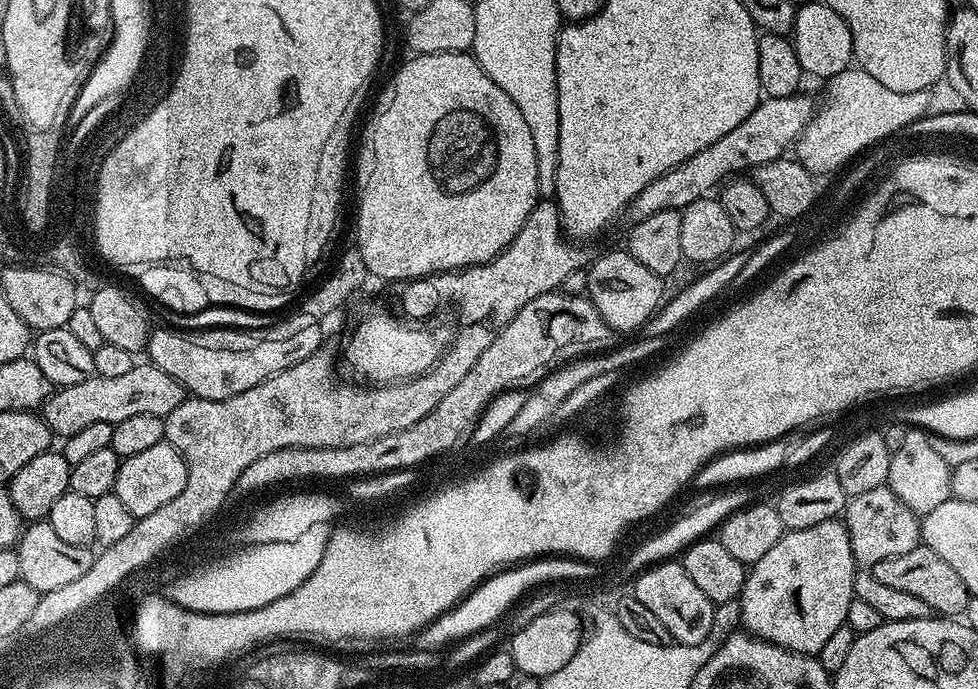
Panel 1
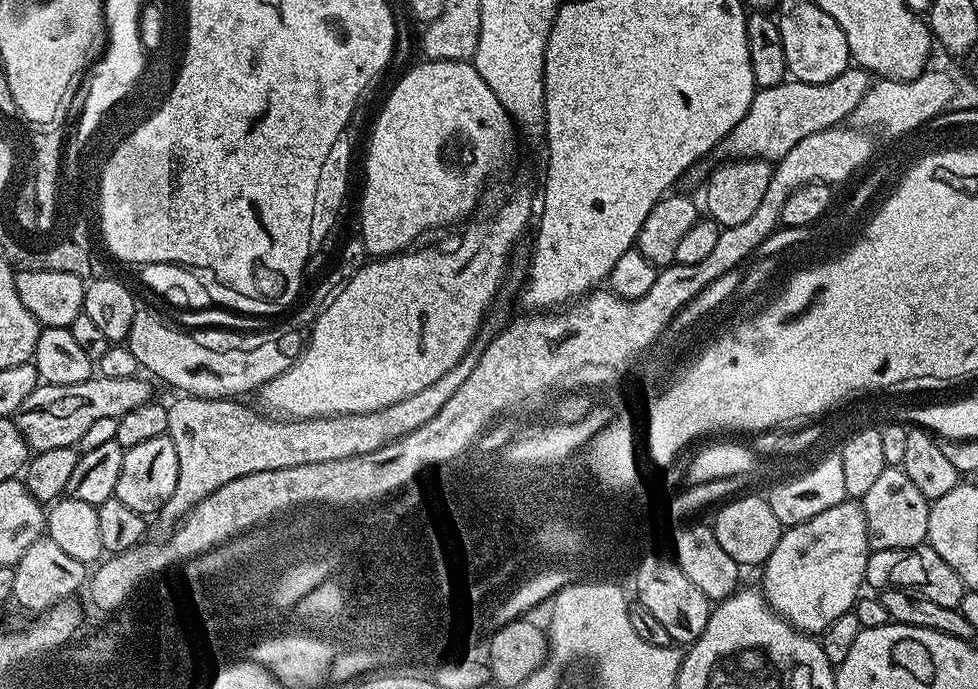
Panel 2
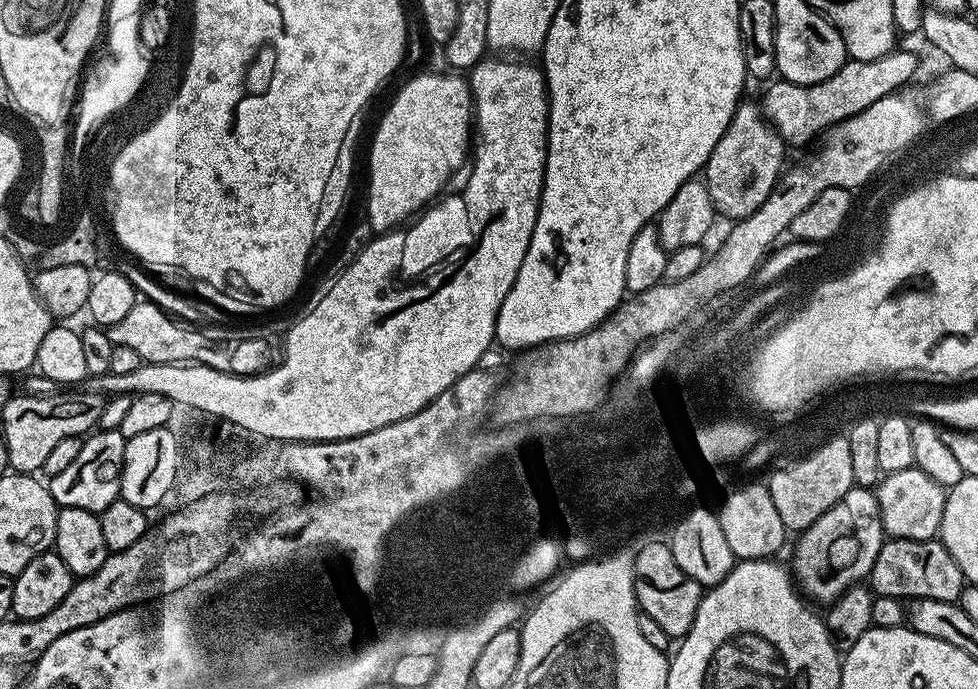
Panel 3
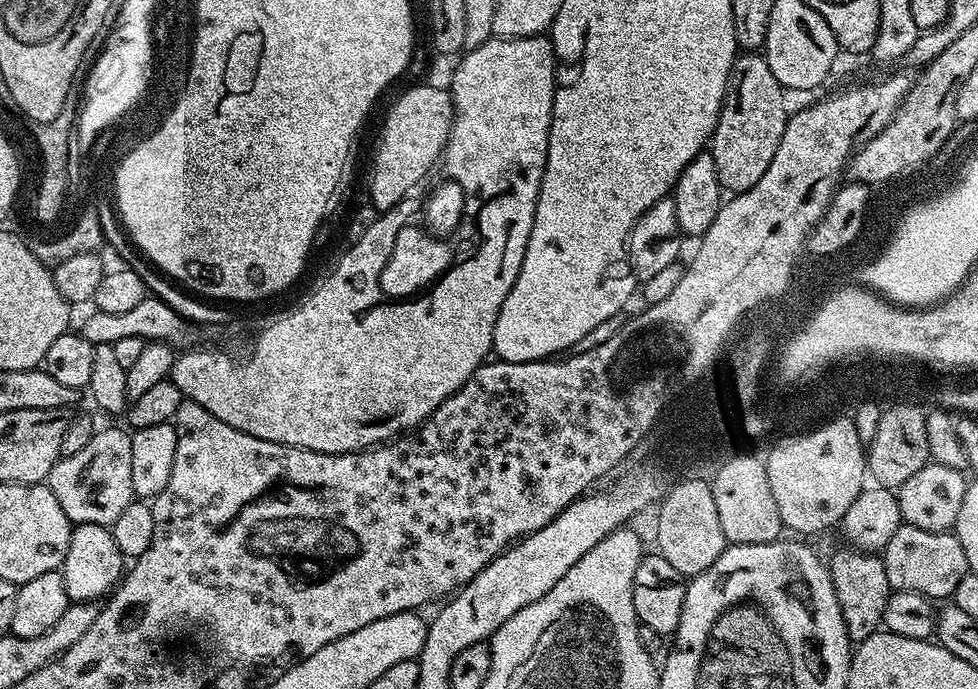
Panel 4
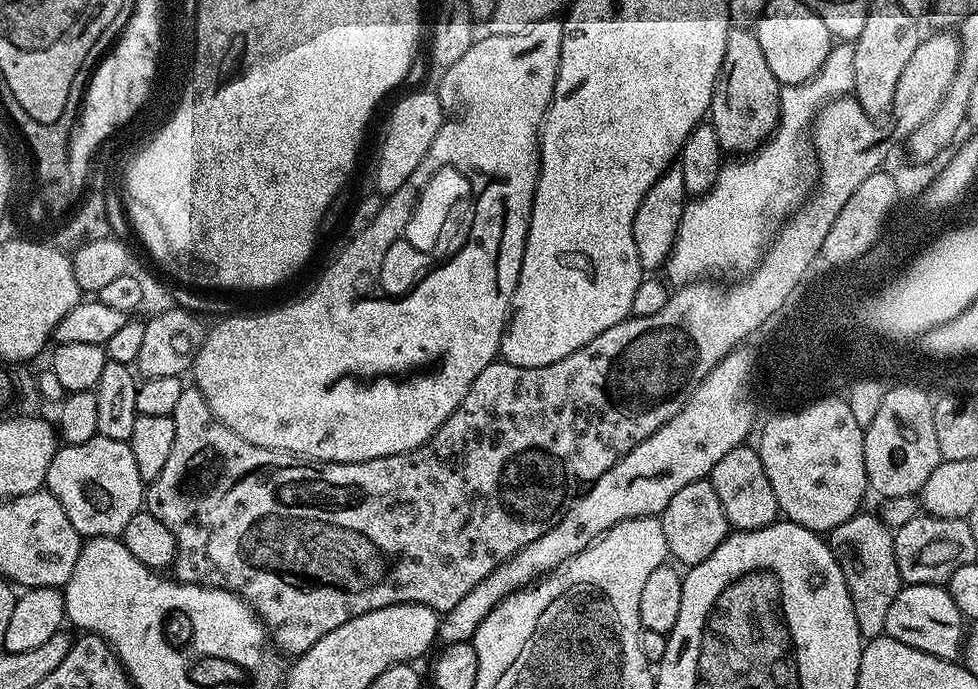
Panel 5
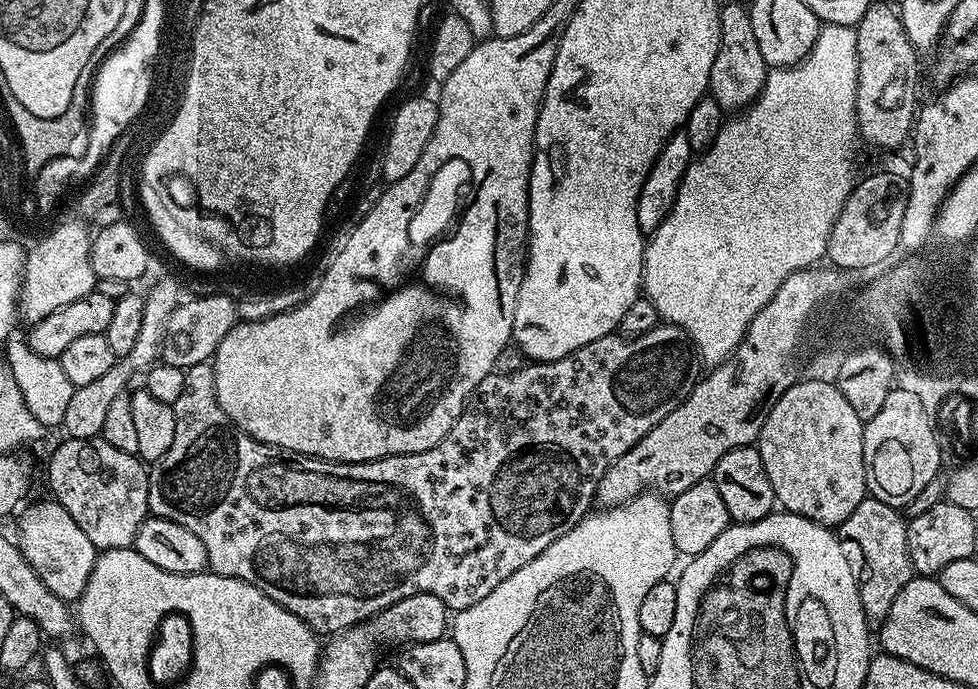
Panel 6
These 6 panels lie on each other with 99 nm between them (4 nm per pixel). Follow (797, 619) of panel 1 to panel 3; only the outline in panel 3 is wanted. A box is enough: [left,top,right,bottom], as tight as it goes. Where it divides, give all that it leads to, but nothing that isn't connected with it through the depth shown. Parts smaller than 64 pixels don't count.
[790,486,885,606]

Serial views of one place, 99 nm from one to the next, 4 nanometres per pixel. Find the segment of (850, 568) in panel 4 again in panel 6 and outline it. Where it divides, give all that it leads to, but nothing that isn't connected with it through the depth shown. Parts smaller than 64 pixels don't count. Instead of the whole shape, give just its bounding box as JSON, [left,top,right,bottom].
[838,498,914,630]

